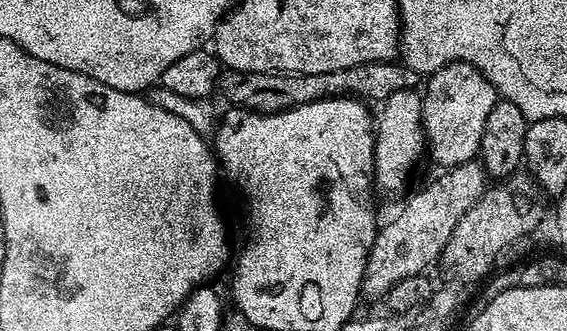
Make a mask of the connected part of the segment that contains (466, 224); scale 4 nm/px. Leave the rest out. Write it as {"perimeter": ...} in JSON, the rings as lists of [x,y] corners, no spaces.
{"perimeter":[[[518,170],[504,180],[486,187],[475,206],[471,206],[471,210],[467,210],[467,214],[463,214],[459,220],[459,226],[455,226],[447,246],[441,252],[440,267],[445,267],[451,275],[461,280],[480,281],[488,277],[494,271],[493,263],[497,255],[516,236],[525,236],[540,226],[545,216],[545,201],[545,192],[525,170]]]}

